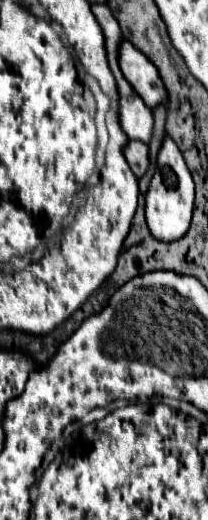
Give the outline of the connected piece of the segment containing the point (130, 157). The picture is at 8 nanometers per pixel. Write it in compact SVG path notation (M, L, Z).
M129 141L125 147L123 147L123 155L131 167L131 171L141 177L147 167L149 167L149 149L145 143L141 141Z

